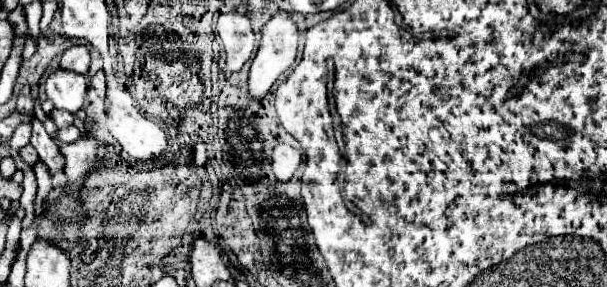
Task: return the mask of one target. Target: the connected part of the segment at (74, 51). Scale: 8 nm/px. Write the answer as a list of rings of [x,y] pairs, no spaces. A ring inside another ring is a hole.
[[[73,45],[61,57],[63,69],[71,69],[81,75],[85,75],[89,71],[89,63],[91,63],[91,53],[89,53],[87,45]]]

